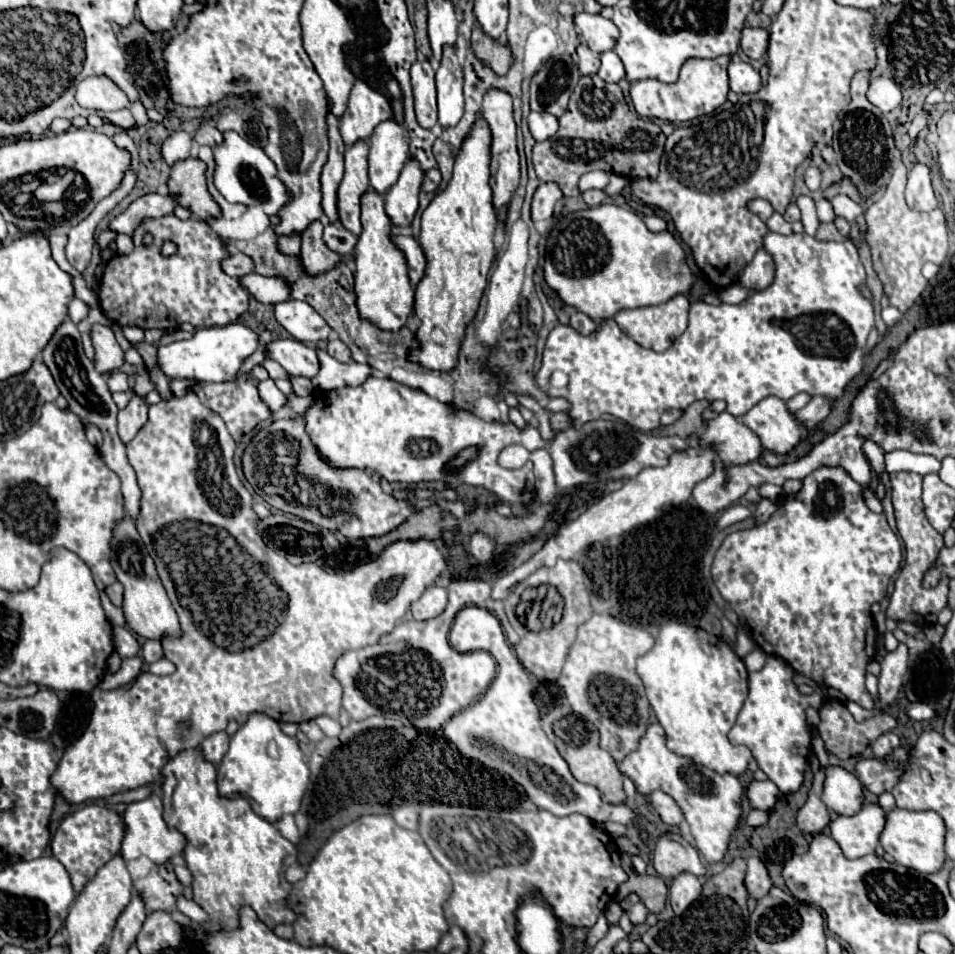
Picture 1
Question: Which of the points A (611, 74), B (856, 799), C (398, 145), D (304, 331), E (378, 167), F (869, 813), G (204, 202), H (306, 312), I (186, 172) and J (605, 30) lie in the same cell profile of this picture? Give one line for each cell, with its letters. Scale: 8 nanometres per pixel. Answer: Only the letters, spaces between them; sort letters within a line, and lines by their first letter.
A
B
C E
D H
F
G I
J

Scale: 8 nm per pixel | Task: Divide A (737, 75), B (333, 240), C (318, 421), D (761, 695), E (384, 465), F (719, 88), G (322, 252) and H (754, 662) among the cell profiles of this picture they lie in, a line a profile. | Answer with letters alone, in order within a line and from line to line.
A
B
C E
D
F
G
H

